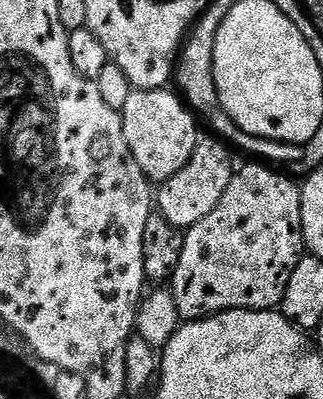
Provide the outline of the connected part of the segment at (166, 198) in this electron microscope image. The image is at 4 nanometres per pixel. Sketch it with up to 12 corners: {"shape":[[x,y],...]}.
{"shape":[[202,138],[156,210],[194,227],[219,205],[235,166],[220,138]]}

